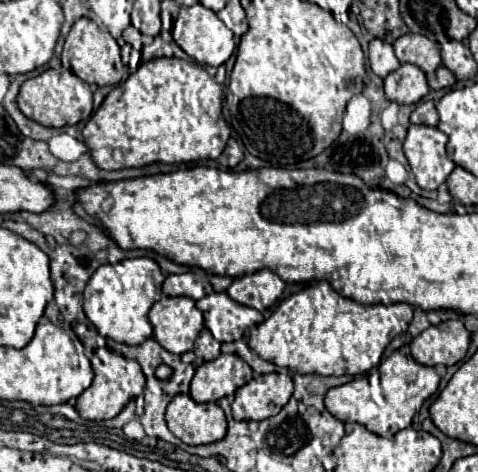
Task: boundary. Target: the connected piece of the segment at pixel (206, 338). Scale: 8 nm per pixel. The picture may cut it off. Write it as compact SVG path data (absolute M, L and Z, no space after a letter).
M203 328L199 338L195 340L193 352L195 352L195 356L199 356L203 360L215 360L221 354L219 348L221 348L221 344L211 336L211 332L207 328Z

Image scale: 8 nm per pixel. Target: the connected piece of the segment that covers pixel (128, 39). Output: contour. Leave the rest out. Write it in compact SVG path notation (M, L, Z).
M130 25L122 33L122 39L136 50L141 50L143 47L142 35L135 27Z

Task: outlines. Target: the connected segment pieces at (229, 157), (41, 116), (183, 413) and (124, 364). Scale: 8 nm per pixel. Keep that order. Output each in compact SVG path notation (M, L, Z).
M230 138L227 142L227 148L223 150L223 154L219 156L217 161L221 166L235 168L242 161L243 157L244 154L239 143L235 139Z
M49 68L43 74L23 82L19 96L17 96L17 104L19 104L19 110L27 118L31 118L43 126L63 128L63 126L73 126L81 120L89 120L89 116L93 112L93 92L91 92L91 86L87 82L83 82L81 78L77 78L73 72L69 72L69 70L57 72L57 70Z
M177 394L165 414L169 430L185 444L211 444L219 442L227 434L225 412L219 404L197 404L187 394Z
M97 348L91 358L91 366L93 366L95 378L93 378L91 386L77 398L77 404L75 404L77 412L85 420L101 422L101 420L115 418L123 410L123 406L131 398L139 396L145 388L145 374L143 374L141 366L135 360L129 360L117 352L111 352L109 348Z

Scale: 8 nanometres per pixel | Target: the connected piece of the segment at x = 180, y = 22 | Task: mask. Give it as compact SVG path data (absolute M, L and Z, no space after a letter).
M195 4L191 7L182 7L177 18L174 20L172 29L174 42L199 64L211 64L221 66L225 64L233 50L237 48L237 42L233 38L233 32L217 18L217 14L203 4Z

